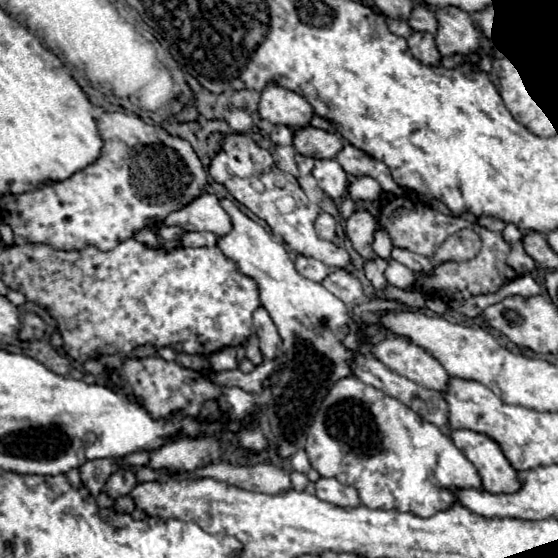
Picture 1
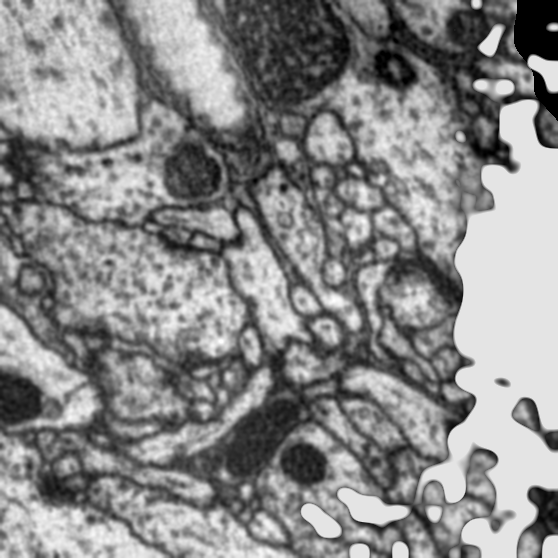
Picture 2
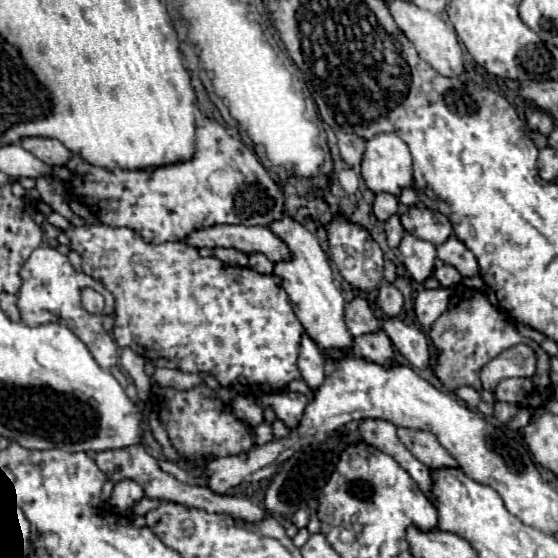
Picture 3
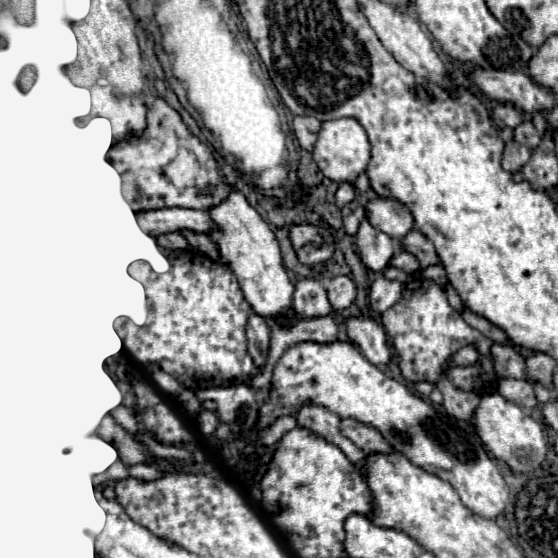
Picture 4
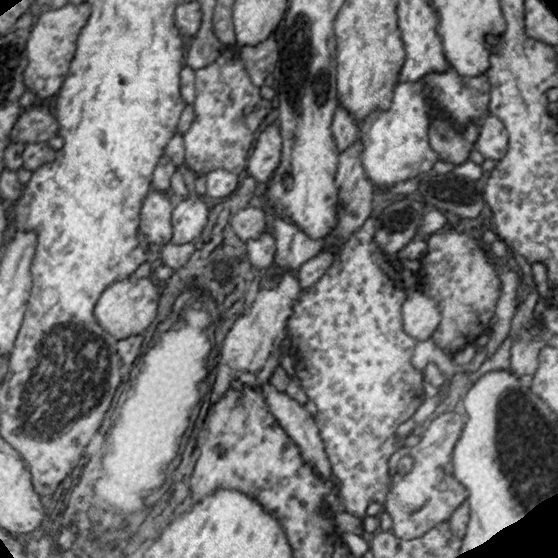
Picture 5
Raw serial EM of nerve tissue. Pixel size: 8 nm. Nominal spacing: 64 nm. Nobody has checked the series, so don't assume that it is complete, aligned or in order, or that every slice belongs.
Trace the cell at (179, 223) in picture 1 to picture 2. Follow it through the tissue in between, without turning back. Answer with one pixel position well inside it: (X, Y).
(216, 222)

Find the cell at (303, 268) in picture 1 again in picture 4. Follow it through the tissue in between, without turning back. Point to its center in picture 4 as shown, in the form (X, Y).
(308, 296)

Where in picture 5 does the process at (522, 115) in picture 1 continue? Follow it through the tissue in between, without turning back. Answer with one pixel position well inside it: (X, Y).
(51, 44)

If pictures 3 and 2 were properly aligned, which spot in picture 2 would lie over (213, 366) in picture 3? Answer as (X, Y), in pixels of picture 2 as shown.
(153, 341)

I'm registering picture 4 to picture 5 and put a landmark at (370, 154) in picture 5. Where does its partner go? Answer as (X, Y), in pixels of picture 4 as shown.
(313, 436)

